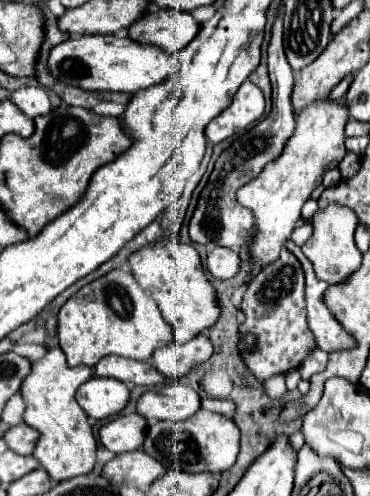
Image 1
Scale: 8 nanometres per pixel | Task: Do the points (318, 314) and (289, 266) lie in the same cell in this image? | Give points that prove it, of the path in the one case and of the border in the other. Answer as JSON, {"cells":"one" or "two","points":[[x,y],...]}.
{"cells":"two","points":[[285,248],[289,249],[300,260],[300,263],[302,264],[305,273],[305,302],[307,307],[307,320],[311,332],[315,335],[318,348]]}

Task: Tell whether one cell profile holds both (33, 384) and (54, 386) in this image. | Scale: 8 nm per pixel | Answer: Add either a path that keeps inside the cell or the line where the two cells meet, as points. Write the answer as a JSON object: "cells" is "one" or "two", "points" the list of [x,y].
{"cells":"one","points":[[43,384]]}

